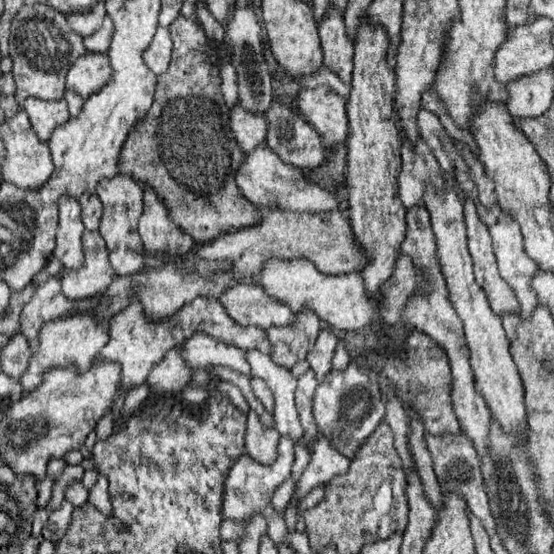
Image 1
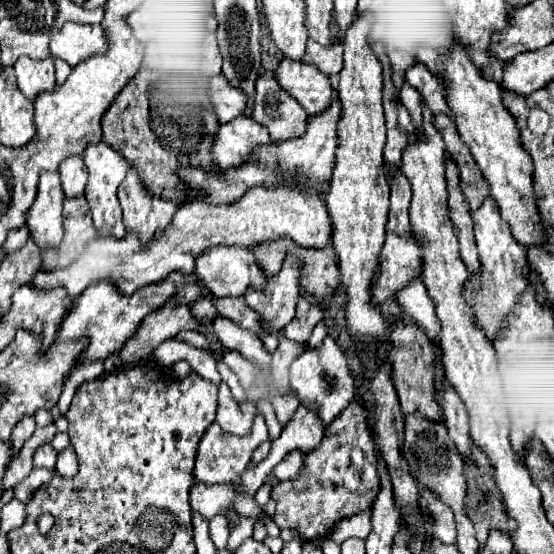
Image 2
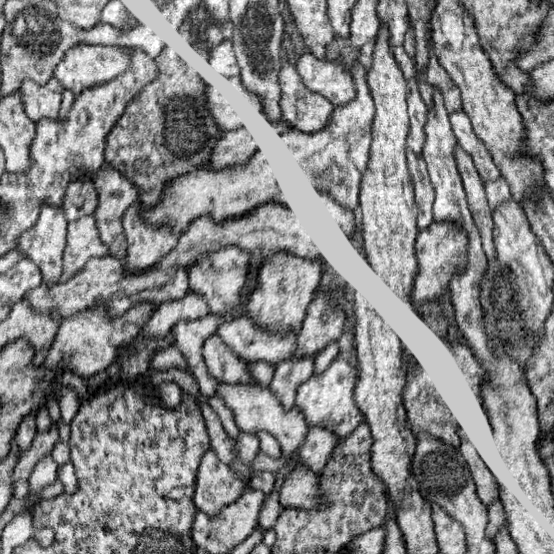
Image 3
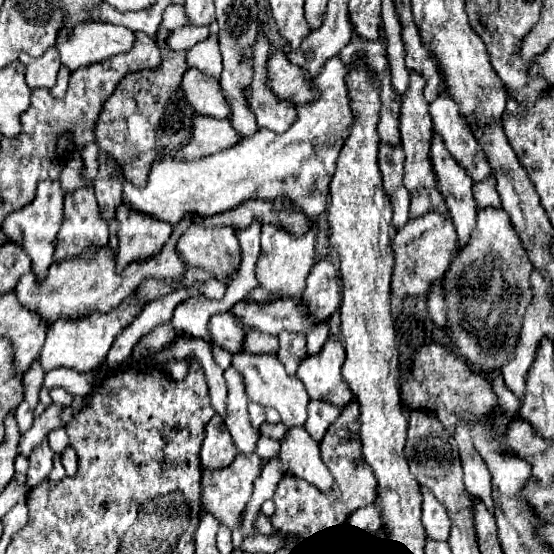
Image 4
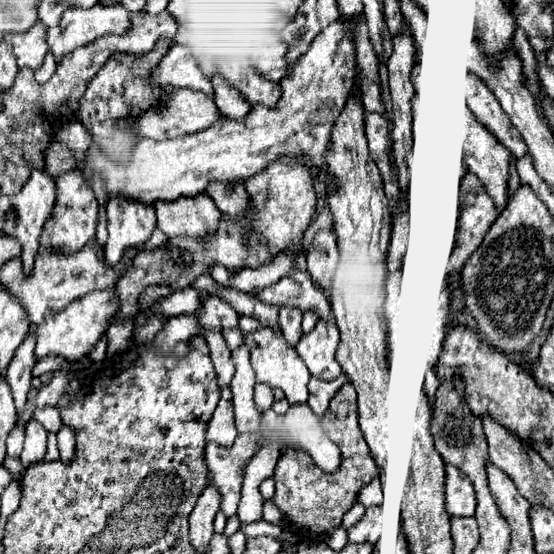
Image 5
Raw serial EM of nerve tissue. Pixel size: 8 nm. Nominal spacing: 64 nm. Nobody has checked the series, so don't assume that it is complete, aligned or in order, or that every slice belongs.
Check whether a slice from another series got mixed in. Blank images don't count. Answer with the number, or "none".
none

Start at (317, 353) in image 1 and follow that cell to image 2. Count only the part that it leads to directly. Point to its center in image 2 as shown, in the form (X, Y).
(308, 316)

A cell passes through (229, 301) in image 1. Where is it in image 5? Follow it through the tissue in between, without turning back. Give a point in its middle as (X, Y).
(193, 216)

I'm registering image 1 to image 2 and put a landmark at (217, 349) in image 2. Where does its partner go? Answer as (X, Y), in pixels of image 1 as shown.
(242, 378)

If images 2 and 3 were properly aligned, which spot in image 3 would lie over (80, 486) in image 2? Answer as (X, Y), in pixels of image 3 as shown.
(81, 503)

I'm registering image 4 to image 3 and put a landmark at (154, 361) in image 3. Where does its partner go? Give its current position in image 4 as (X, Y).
(163, 342)

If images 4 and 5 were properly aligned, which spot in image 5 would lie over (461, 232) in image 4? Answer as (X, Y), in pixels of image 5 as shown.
(494, 210)

